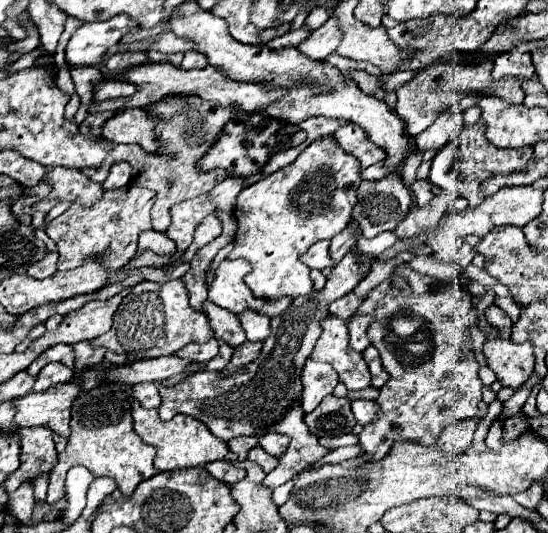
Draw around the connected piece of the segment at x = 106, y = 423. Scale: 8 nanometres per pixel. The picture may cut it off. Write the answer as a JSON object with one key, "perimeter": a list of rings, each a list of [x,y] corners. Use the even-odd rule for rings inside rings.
{"perimeter":[[[106,383],[98,387],[98,401],[94,399],[94,389],[80,393],[78,401],[72,405],[72,421],[70,421],[72,433],[70,433],[68,445],[58,455],[58,465],[50,473],[48,499],[46,499],[50,505],[64,499],[66,473],[74,465],[84,465],[86,469],[94,473],[94,477],[112,477],[118,483],[118,489],[122,491],[122,495],[126,497],[134,493],[140,481],[154,477],[158,473],[152,463],[156,449],[142,443],[138,433],[134,433],[130,403],[132,399],[126,395],[126,391],[122,391],[122,387],[116,391],[114,383]],[[108,407],[112,407],[112,411],[106,411]]]}

